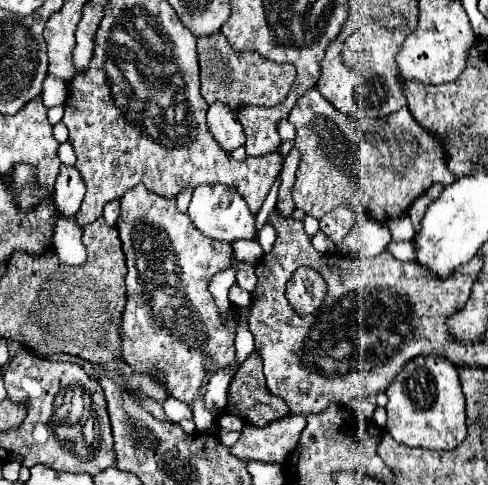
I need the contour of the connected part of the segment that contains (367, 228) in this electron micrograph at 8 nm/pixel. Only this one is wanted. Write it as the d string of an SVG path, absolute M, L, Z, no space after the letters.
M375 220L357 222L341 244L337 252L343 256L377 256L391 242L391 232L387 224L377 224Z

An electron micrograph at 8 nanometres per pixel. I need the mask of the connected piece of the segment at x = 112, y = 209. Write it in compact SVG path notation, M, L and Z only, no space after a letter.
M113 200L109 204L105 204L105 210L103 210L103 218L107 220L109 226L117 228L117 220L119 220L119 214L121 214L121 202L119 200Z

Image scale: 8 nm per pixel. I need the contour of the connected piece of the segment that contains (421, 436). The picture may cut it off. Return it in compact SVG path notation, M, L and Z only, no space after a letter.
M417 356L405 364L405 368L395 376L391 386L387 388L389 402L387 410L387 424L385 430L401 444L407 446L423 446L423 448L437 448L437 450L451 450L457 448L467 438L467 424L465 424L465 394L461 388L457 368L441 358L441 356Z

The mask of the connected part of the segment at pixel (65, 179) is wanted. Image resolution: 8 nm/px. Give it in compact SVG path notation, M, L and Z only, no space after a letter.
M63 164L55 180L55 190L53 190L53 202L57 210L65 216L75 216L85 198L85 190L87 188L85 188L81 172L75 166Z

